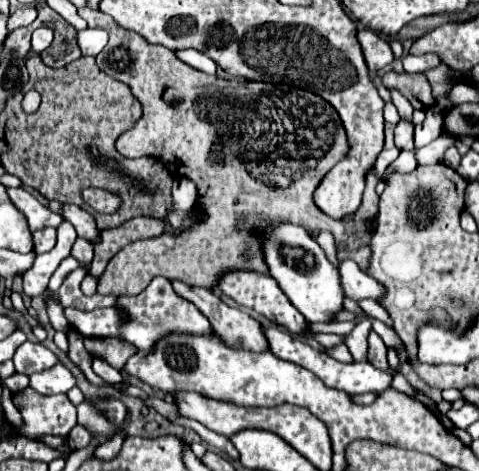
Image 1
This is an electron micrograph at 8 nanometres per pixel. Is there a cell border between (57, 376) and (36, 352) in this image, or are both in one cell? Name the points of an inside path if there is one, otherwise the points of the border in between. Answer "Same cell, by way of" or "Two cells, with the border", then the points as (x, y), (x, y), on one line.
Two cells, with the border (29, 376), (32, 376), (34, 373), (41, 373), (46, 369), (51, 369), (53, 366), (56, 366), (57, 364), (61, 364)

